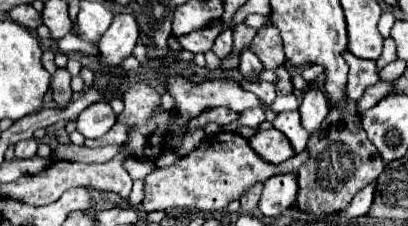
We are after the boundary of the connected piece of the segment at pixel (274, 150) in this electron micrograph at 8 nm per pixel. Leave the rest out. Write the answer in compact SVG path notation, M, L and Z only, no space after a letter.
M275 128L267 132L257 132L253 138L249 138L249 144L261 158L271 164L281 164L287 158L295 156L295 152L291 150L291 142L287 142L287 138Z

